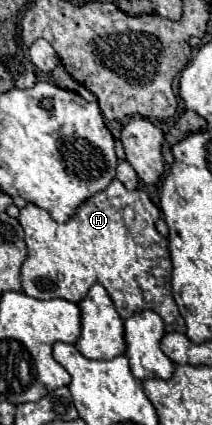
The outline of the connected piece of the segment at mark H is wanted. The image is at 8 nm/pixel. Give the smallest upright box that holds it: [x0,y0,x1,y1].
[20,180,186,332]

